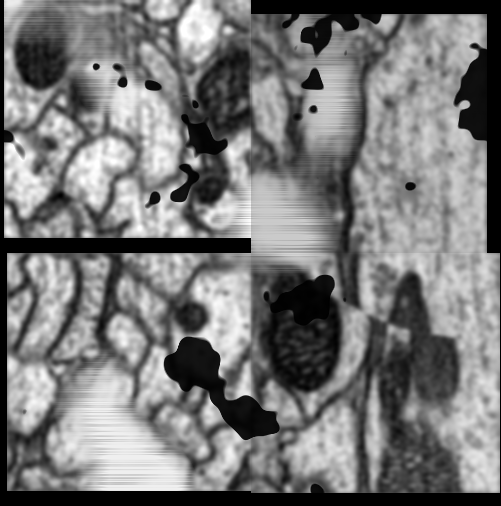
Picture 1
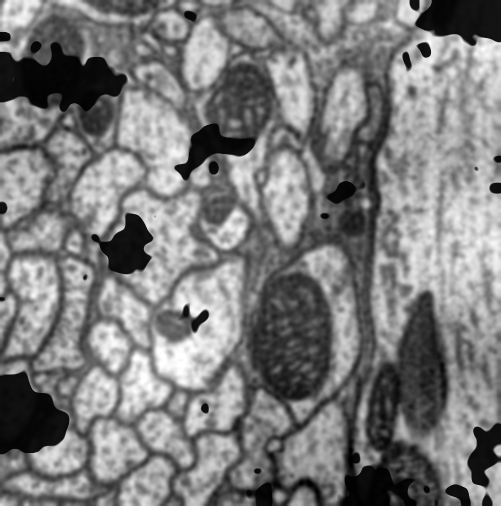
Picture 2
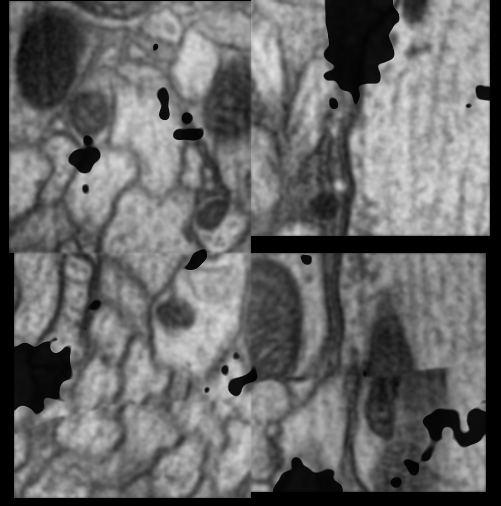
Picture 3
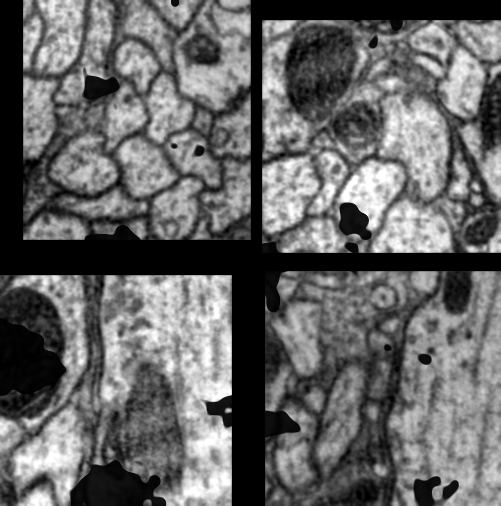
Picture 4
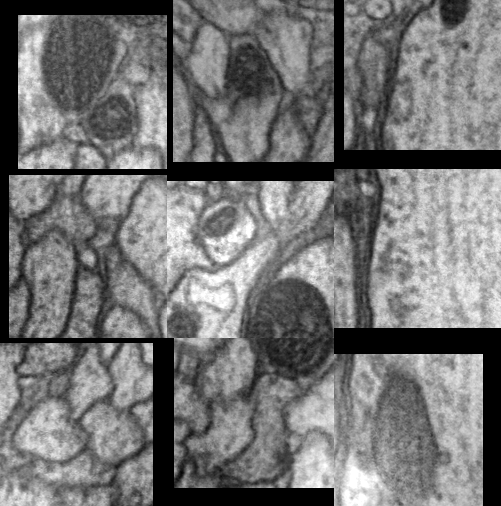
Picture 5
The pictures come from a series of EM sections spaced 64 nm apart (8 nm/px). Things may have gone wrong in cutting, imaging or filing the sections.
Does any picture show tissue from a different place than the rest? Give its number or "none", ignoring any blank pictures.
none

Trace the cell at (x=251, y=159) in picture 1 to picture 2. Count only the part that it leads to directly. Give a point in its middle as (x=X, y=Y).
(x=283, y=136)

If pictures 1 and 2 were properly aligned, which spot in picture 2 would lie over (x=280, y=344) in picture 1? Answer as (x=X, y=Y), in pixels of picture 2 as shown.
(x=269, y=353)

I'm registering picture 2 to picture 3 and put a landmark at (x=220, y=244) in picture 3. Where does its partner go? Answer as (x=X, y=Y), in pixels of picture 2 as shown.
(x=227, y=241)

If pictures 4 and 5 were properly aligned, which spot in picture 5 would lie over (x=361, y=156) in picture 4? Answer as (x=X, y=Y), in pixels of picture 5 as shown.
(x=118, y=151)

